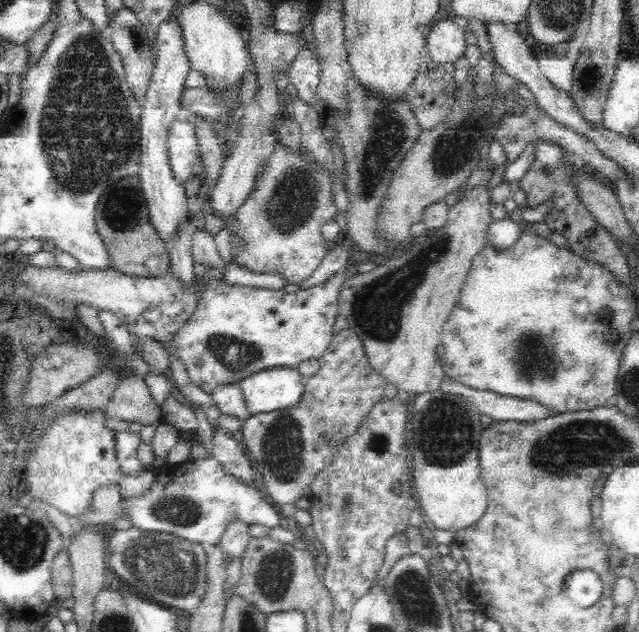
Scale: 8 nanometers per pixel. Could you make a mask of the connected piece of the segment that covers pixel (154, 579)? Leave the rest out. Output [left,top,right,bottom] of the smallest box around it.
[108,528,208,616]

